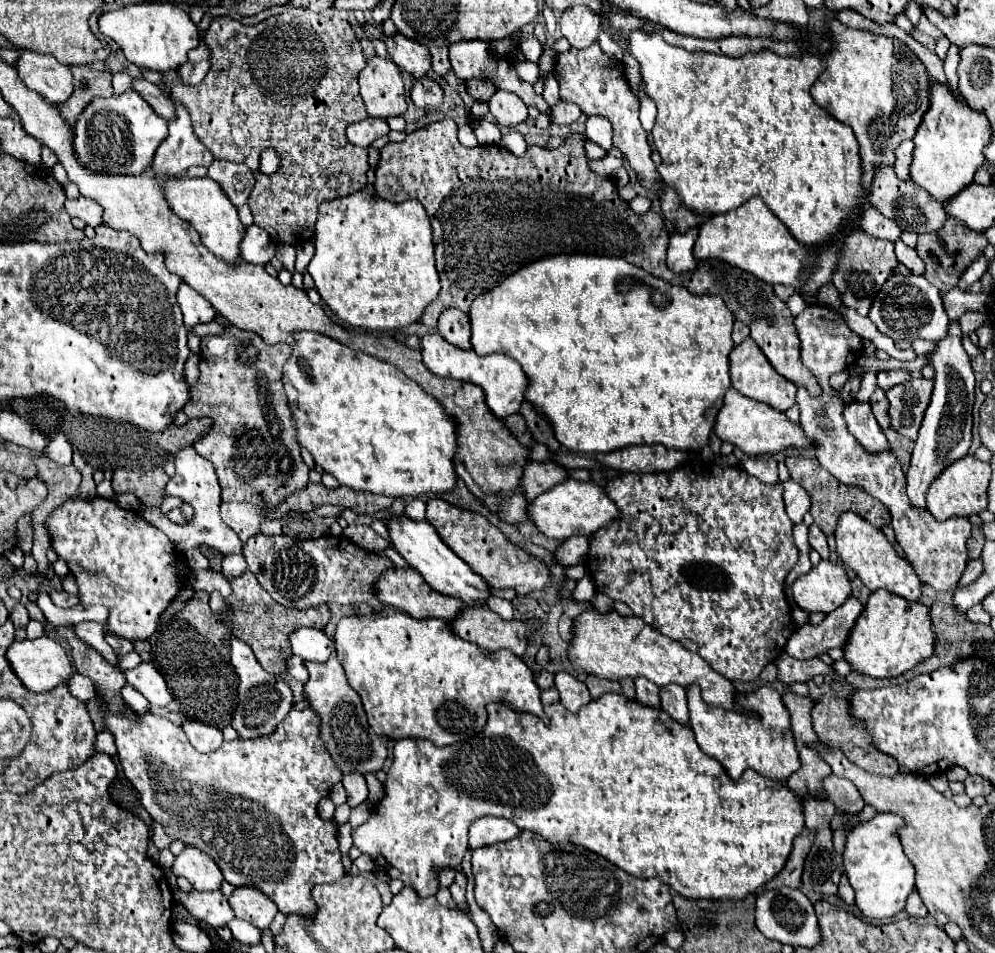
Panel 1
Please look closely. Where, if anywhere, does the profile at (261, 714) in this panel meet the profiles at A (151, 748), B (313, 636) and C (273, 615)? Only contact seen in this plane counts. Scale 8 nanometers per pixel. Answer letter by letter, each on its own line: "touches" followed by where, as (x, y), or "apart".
A: touches (271, 732)
B: apart
C: touches (255, 656)

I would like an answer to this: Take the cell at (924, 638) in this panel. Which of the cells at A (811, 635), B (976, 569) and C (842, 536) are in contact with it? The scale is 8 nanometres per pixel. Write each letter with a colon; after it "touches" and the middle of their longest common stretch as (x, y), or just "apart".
A: touches (853, 626)
B: apart
C: touches (895, 594)

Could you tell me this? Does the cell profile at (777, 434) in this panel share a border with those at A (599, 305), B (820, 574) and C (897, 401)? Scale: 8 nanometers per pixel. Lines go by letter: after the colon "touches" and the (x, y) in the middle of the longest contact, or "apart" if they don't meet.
A: touches (720, 407)
B: apart
C: apart

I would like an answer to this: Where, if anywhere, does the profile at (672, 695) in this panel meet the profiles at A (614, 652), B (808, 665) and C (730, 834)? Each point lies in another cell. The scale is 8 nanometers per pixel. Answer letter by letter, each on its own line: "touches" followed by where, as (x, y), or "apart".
A: touches (673, 683)
B: apart
C: touches (672, 717)

